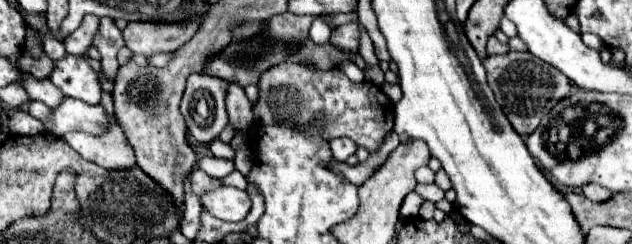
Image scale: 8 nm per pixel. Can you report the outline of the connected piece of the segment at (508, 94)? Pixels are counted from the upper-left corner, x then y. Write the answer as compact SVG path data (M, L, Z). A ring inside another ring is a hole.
M508 52L502 56L488 56L484 60L488 84L502 106L506 118L520 136L532 134L540 120L554 108L556 102L570 94L570 80L550 64L536 60L530 52Z

